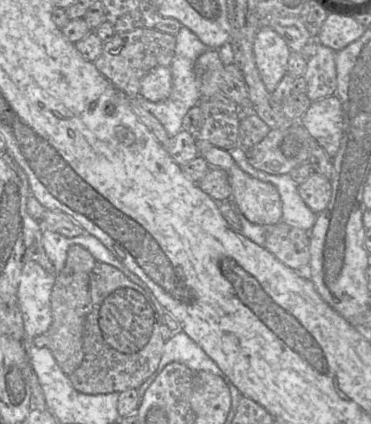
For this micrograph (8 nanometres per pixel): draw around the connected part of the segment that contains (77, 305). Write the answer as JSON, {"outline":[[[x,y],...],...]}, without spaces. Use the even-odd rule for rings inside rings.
{"outline":[[[73,245],[68,250],[66,264],[56,276],[50,297],[52,323],[49,329],[33,339],[36,347],[51,351],[58,366],[66,375],[71,375],[82,363],[83,329],[87,314],[90,311],[90,274],[96,264],[95,258],[82,246]]]}

